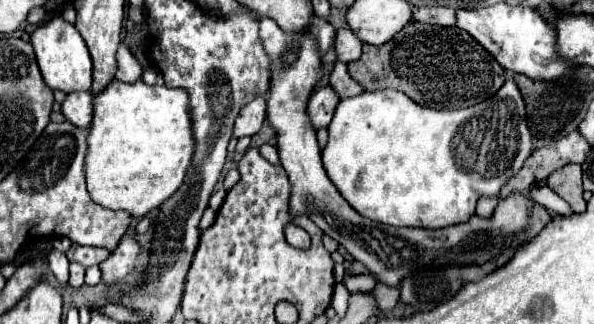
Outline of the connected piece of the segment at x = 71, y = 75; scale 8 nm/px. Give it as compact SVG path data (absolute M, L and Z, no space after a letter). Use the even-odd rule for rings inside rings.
M59 16L51 18L31 34L31 44L35 50L43 80L51 90L61 90L65 94L71 94L71 92L91 88L91 56L89 56L87 44L83 42L81 34L73 24L65 22Z

